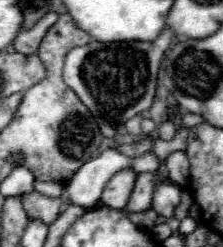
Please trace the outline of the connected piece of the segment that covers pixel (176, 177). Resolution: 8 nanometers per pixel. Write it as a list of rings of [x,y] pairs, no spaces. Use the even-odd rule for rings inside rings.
[[[175,151],[169,155],[167,159],[169,163],[169,179],[181,187],[185,187],[189,183],[189,163],[187,163],[187,155],[183,151]]]

